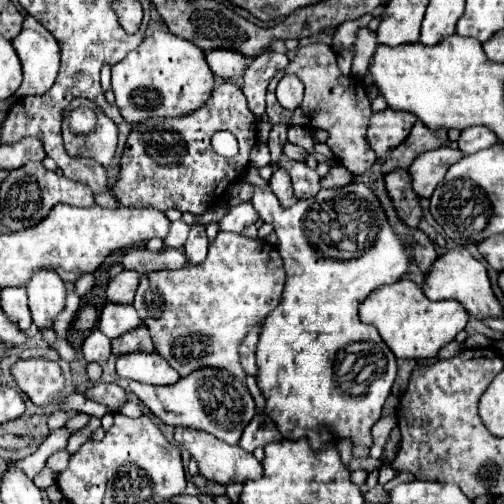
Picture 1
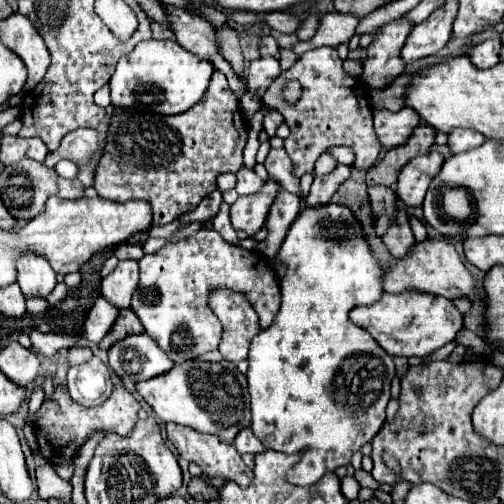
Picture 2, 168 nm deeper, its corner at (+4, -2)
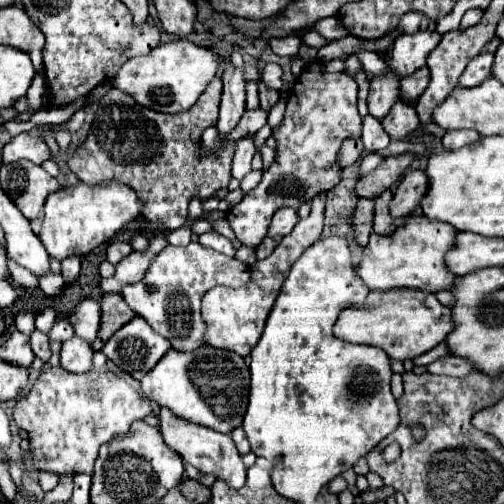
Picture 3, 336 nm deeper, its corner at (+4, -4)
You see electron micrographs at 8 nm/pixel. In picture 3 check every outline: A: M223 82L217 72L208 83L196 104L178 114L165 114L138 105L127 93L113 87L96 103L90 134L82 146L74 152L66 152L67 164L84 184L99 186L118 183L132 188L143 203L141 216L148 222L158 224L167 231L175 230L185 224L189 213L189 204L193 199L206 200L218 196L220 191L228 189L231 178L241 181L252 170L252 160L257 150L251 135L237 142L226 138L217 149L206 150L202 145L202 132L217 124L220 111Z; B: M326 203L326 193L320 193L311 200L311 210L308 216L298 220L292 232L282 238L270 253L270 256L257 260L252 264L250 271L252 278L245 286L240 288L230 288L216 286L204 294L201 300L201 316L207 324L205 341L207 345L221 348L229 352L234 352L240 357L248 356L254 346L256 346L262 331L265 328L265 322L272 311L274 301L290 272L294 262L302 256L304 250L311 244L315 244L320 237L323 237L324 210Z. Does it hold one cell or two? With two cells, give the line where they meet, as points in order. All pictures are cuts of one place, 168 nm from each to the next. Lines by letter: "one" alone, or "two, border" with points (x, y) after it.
A: two, border (237, 142), (232, 153), (230, 166), (230, 172), (233, 177)
B: one

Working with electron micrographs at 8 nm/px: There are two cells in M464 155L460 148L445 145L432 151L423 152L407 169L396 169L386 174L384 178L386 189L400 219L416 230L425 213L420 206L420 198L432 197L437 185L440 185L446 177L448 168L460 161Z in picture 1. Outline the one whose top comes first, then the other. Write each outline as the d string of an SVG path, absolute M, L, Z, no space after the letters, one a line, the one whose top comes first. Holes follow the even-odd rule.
M445 145L438 147L432 151L423 152L420 157L415 158L414 162L407 168L412 177L412 187L414 191L422 198L430 198L434 193L437 185L442 183L446 177L446 171L452 164L460 161L465 154L460 148L452 148L452 146Z
M396 169L386 174L384 180L398 216L416 230L425 211L420 206L421 196L418 196L412 187L410 173L407 169Z

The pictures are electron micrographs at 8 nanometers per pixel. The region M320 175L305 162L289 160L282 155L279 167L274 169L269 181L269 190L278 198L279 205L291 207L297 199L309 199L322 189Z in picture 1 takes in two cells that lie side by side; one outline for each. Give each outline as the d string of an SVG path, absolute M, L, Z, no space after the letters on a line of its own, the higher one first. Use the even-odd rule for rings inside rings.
M282 155L279 167L283 167L288 171L296 199L312 198L322 189L320 184L320 175L317 174L315 169L306 165L305 162L289 160L287 156Z
M276 167L269 181L269 190L278 198L279 205L291 207L296 204L297 199L294 195L293 184L288 175L288 171L283 167Z

